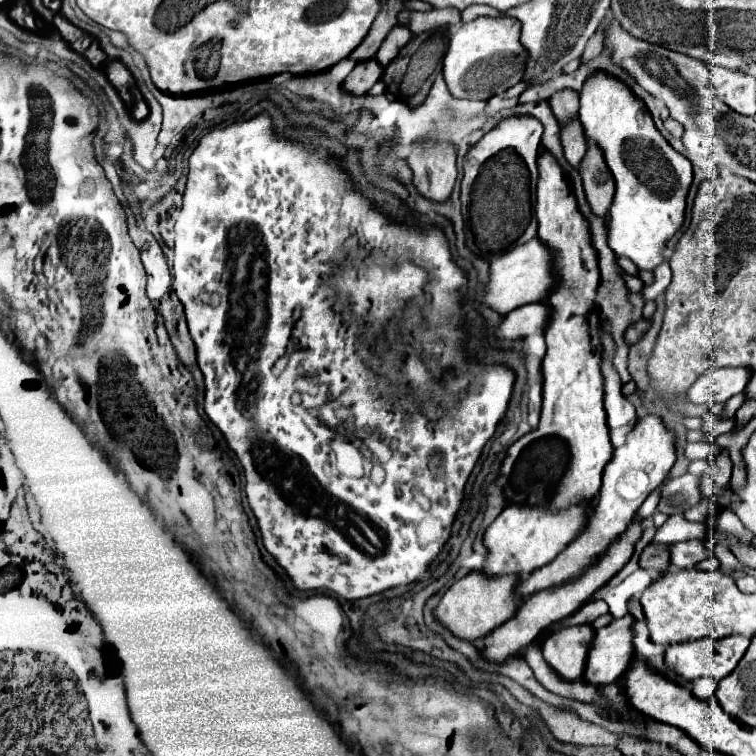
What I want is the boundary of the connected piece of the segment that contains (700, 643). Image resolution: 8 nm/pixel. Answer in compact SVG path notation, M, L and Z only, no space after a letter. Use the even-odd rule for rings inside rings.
M731 635L725 639L697 639L691 643L675 643L675 645L667 645L665 665L671 671L675 671L677 675L681 675L687 683L701 679L701 677L709 677L715 683L719 683L737 667L739 659L745 655L747 647L749 647L749 639L741 637L741 635Z

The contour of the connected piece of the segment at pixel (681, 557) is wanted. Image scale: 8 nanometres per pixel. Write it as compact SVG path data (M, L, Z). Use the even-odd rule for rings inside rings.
M701 539L681 541L671 545L671 565L677 569L693 569L709 555L711 555L711 549Z

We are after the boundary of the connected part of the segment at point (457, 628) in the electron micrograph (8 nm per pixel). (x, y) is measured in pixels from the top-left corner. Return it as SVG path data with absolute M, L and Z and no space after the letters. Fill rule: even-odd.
M473 571L449 587L449 591L443 595L441 603L435 609L435 617L461 639L483 639L493 629L507 623L519 609L521 595L515 593L517 587L519 575L515 573L493 577L483 571Z

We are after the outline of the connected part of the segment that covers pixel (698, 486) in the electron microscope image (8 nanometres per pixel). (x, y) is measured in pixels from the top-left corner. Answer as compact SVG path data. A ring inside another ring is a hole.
M685 473L681 477L673 477L661 491L659 511L665 515L685 513L689 507L695 507L701 501L703 489L703 475Z

